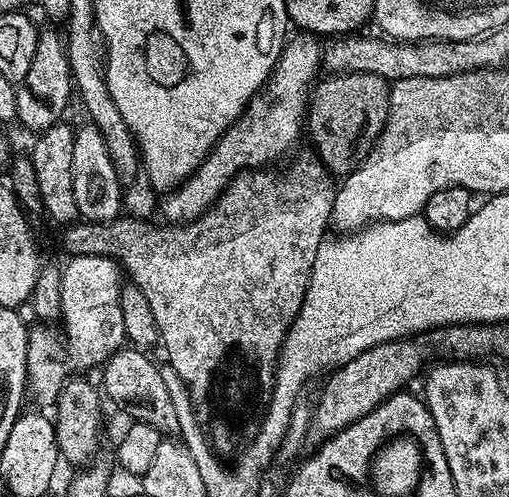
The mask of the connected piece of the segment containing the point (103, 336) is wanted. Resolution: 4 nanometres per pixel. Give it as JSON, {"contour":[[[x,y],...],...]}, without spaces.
{"contour":[[[83,255],[82,257],[70,256],[69,262],[64,262],[61,278],[61,316],[59,325],[65,328],[65,337],[60,337],[53,327],[46,327],[37,323],[29,329],[29,346],[27,347],[27,389],[30,394],[37,396],[41,405],[52,406],[66,380],[74,375],[84,374],[84,369],[92,365],[104,366],[111,354],[117,352],[126,344],[125,328],[123,327],[123,307],[119,307],[121,287],[123,284],[123,270],[112,257],[96,257],[95,255]]]}

